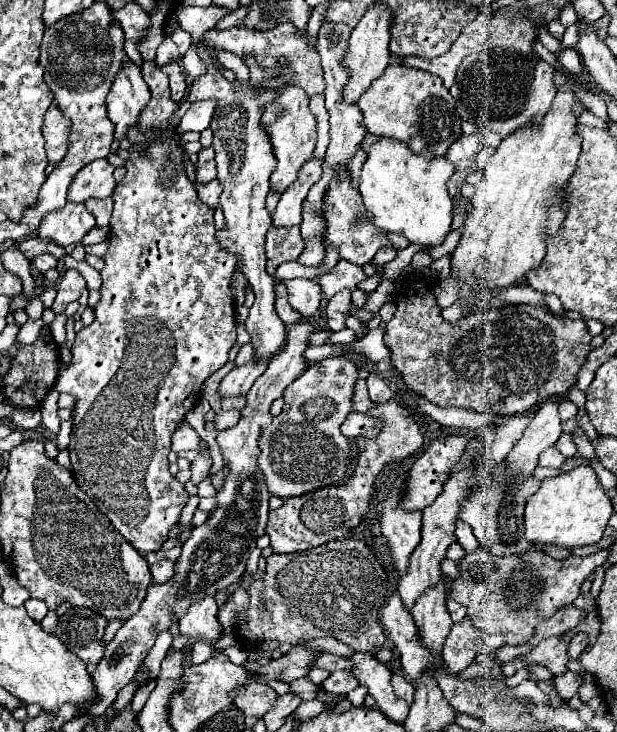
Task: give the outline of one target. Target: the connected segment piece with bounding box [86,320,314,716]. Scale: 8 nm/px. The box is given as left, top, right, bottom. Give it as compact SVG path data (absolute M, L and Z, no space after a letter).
M306 320L290 328L286 348L270 360L268 370L254 382L252 390L246 394L246 408L242 410L240 422L230 430L218 432L218 446L222 450L224 462L230 468L230 474L226 476L224 486L216 494L218 506L210 512L210 518L202 526L192 528L190 538L182 544L182 556L178 558L174 566L174 576L162 586L152 584L148 588L148 594L140 610L122 624L114 640L106 646L100 664L96 666L92 674L92 684L96 684L96 696L100 696L100 702L96 700L96 704L92 704L86 716L102 714L116 700L116 694L138 672L142 658L148 654L148 650L156 642L158 632L164 628L170 628L170 620L174 614L178 618L184 616L184 612L194 600L200 600L208 594L214 596L218 590L234 584L244 574L248 556L256 548L256 540L266 532L266 522L268 522L270 494L266 490L264 476L260 474L256 466L256 458L260 452L258 434L260 434L260 428L264 428L272 420L272 416L268 414L270 404L276 398L282 398L284 388L296 376L304 372L306 360L302 358L302 354L308 348L306 340L310 338L312 332L314 332L314 326Z

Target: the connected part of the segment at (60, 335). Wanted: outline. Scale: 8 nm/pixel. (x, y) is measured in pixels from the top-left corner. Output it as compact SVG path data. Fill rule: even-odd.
M58 314L52 322L50 322L50 332L52 332L52 338L56 344L64 346L66 342L66 330L64 330L64 322L66 322L66 316L64 314Z

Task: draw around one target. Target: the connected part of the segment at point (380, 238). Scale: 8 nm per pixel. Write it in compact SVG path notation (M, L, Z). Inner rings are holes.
M350 172L346 178L334 178L330 182L330 186L324 194L324 218L330 222L330 230L326 228L326 240L340 250L340 258L350 260L352 264L364 266L374 258L374 254L380 248L390 246L386 232L380 232L380 228L376 228L376 224L372 224L372 214L364 208L364 202L360 200L360 192L352 186ZM332 232L340 232L340 234L332 236Z

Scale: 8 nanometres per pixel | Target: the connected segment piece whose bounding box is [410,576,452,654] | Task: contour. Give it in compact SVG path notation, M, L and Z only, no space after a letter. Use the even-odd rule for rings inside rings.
M446 576L440 578L440 584L428 588L428 592L416 600L410 612L420 630L424 646L440 654L444 640L452 628L452 620L446 610Z

